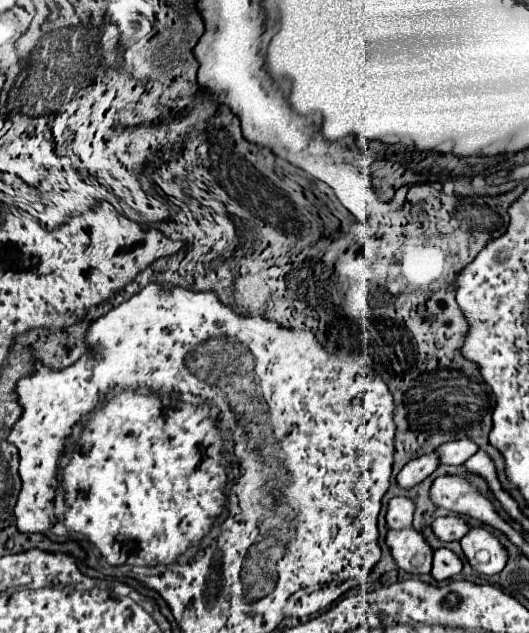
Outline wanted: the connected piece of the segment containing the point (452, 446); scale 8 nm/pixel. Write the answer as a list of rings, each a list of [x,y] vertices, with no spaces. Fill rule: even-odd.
[[[457,440],[457,442],[447,442],[441,444],[435,452],[439,456],[439,464],[449,464],[449,466],[461,466],[469,456],[473,456],[477,450],[477,444],[471,440]]]

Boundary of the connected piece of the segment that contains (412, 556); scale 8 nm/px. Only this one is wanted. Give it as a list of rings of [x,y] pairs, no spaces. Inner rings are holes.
[[[413,528],[389,530],[385,544],[389,546],[393,562],[397,564],[399,570],[413,574],[413,576],[429,574],[433,550],[425,542],[421,532],[417,532]]]

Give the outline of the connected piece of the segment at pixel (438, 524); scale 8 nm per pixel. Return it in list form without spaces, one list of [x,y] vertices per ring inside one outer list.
[[[445,516],[445,518],[437,518],[433,522],[433,534],[441,540],[441,542],[455,542],[461,540],[465,536],[465,532],[469,532],[469,526],[465,520],[461,520],[459,516]]]

